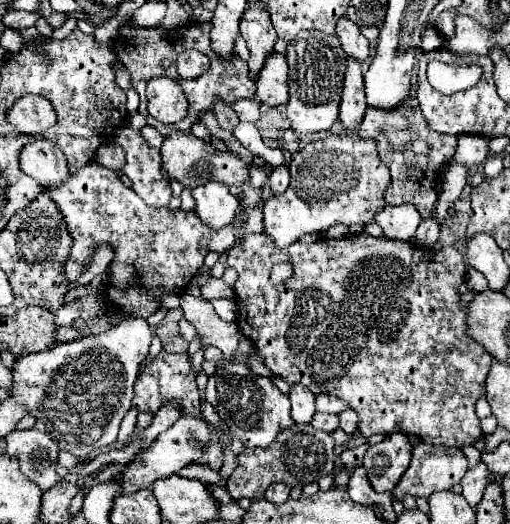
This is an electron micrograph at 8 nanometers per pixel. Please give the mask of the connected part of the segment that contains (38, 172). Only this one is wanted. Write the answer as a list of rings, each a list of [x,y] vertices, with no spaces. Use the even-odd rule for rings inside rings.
[[[35,139],[27,143],[19,153],[19,167],[37,183],[47,185],[45,193],[53,197],[69,225],[73,247],[71,257],[65,263],[65,273],[71,281],[83,273],[83,265],[97,243],[111,243],[115,249],[115,259],[111,263],[111,287],[107,289],[113,307],[109,303],[101,317],[75,325],[83,331],[83,335],[109,329],[111,325],[123,321],[125,313],[147,319],[157,311],[159,299],[165,293],[181,293],[181,289],[203,265],[203,259],[209,251],[223,253],[235,241],[233,225],[215,231],[207,225],[201,225],[195,211],[171,211],[169,207],[149,209],[149,205],[145,205],[145,201],[141,201],[133,189],[121,183],[117,171],[113,169],[89,163],[71,175],[61,149],[47,139]],[[115,311],[121,311],[121,315],[115,315]]]

